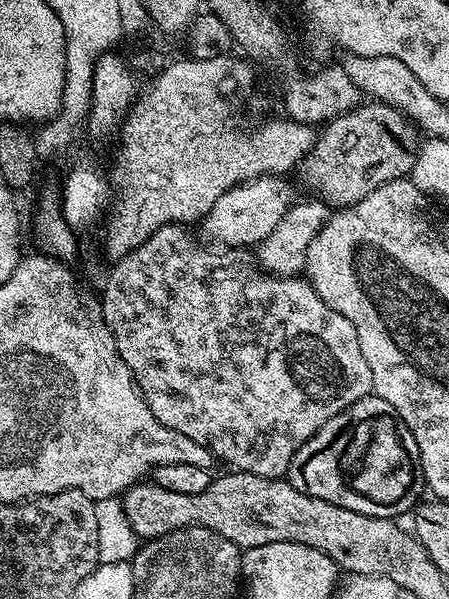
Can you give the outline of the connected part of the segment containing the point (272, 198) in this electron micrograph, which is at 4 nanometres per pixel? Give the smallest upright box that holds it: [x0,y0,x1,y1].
[202,175,294,248]

